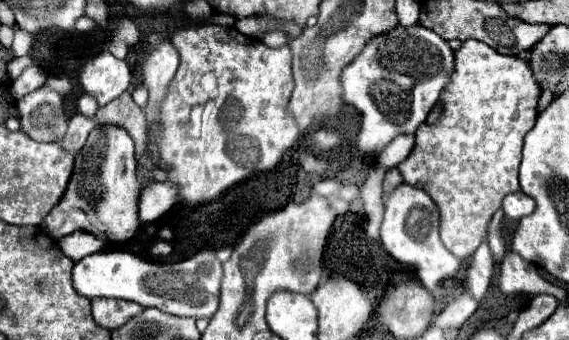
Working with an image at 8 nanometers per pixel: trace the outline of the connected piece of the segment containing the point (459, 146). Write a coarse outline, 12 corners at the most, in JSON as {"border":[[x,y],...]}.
{"border":[[454,51],[440,117],[398,165],[466,261],[508,193],[542,89],[526,59]]}

